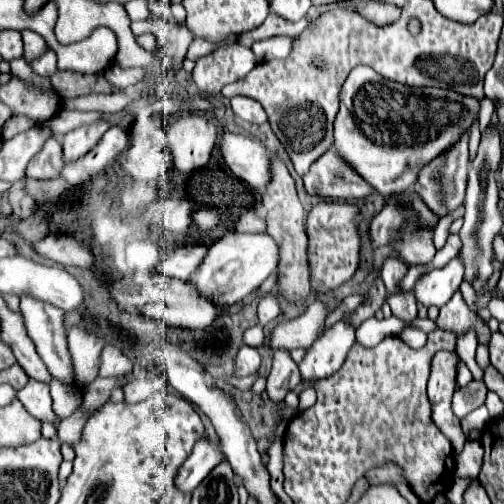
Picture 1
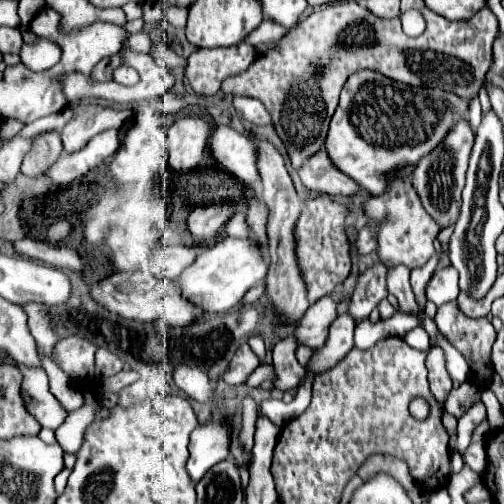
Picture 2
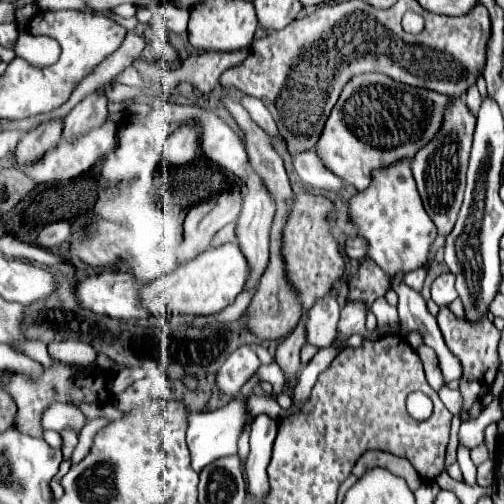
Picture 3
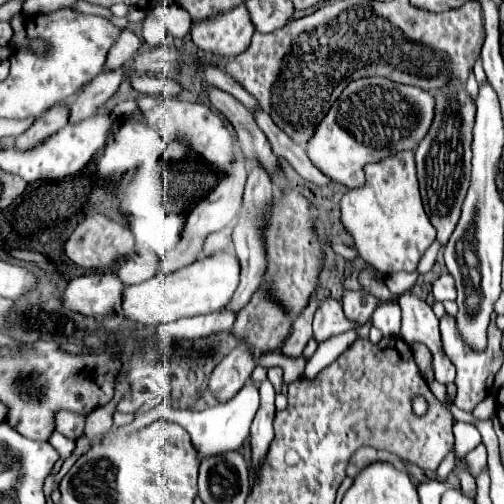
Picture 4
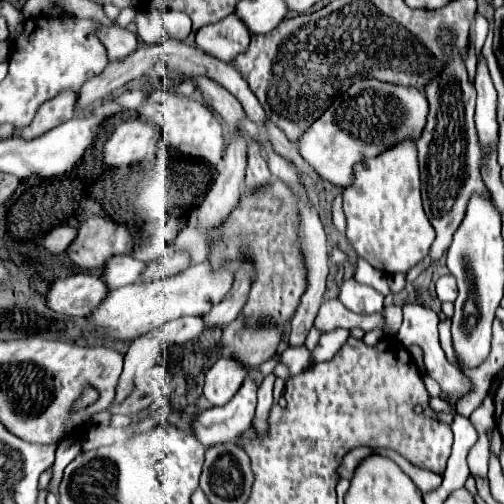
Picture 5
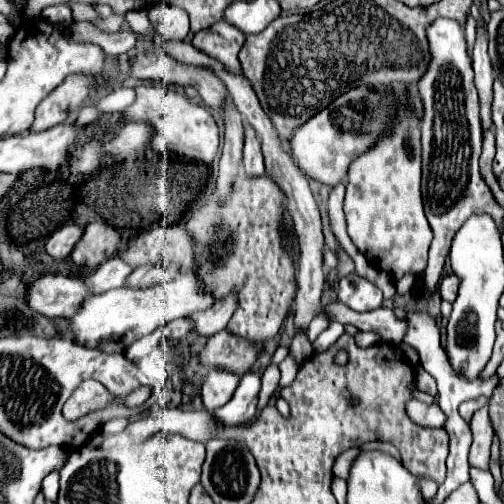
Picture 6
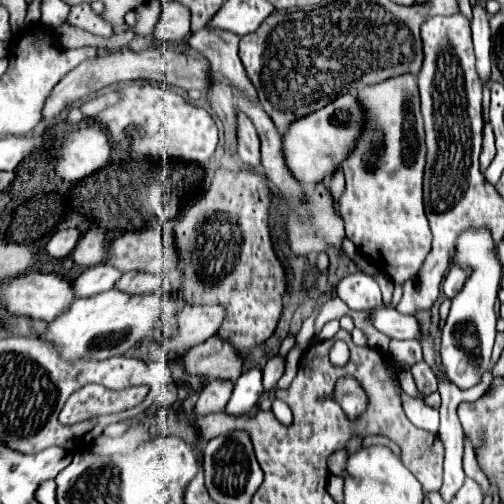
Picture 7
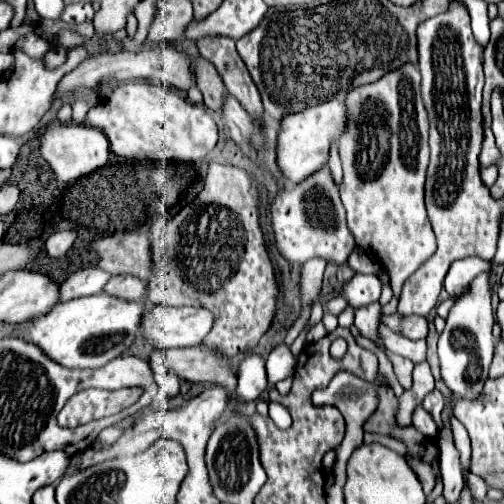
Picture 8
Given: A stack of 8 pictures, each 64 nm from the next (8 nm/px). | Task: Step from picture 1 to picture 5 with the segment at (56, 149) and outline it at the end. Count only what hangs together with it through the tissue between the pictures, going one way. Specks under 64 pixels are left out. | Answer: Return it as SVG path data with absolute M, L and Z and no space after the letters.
M62 92L60 96L52 98L48 104L42 104L36 118L22 130L22 140L32 140L42 136L44 132L52 130L58 124L76 116L76 96L74 92Z

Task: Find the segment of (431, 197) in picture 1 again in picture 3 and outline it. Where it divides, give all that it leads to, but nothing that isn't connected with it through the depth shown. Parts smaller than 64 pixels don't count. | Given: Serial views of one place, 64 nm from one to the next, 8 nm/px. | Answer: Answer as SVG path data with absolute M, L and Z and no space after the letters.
M452 98L452 110L448 110L448 120L444 120L444 128L440 128L440 136L436 136L432 144L424 146L412 160L412 174L418 186L420 198L440 234L450 234L458 218L464 184L466 184L468 152L472 146L474 124L476 124L476 118L468 112L466 102L462 98Z

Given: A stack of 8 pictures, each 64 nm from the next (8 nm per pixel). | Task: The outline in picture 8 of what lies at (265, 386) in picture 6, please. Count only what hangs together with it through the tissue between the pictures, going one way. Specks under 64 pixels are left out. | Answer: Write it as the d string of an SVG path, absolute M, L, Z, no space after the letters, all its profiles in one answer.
M280 344L278 348L274 348L266 360L266 374L268 374L268 384L276 384L278 380L286 378L292 370L294 358L290 354L290 348Z

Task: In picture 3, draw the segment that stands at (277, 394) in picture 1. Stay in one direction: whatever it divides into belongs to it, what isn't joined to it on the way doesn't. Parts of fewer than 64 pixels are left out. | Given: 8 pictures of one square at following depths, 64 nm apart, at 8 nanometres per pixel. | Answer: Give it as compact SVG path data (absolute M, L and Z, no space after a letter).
M304 316L300 320L300 324L286 336L278 342L276 346L276 354L274 354L274 360L276 364L282 368L284 372L284 378L286 378L286 384L294 382L296 376L300 374L302 370L302 364L300 364L300 348L304 344Z

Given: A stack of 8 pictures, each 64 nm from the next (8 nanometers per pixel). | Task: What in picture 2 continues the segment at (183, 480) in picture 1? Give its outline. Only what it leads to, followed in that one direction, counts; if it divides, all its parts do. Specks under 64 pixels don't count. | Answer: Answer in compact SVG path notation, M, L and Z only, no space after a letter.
M212 418L210 424L200 424L196 432L192 432L186 472L192 482L198 482L214 464L226 460L228 456L230 452L226 424L222 420Z

